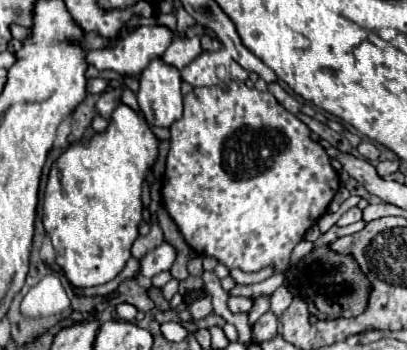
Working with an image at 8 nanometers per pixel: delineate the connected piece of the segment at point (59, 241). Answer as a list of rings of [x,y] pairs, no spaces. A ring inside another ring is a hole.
[[[119,105],[109,129],[91,139],[89,147],[81,143],[71,145],[53,165],[43,199],[43,225],[57,251],[57,265],[65,271],[65,277],[75,287],[95,287],[111,281],[119,275],[131,257],[131,245],[137,231],[137,215],[141,221],[141,185],[149,167],[157,159],[157,137],[151,133],[143,113],[135,113],[127,105]]]

